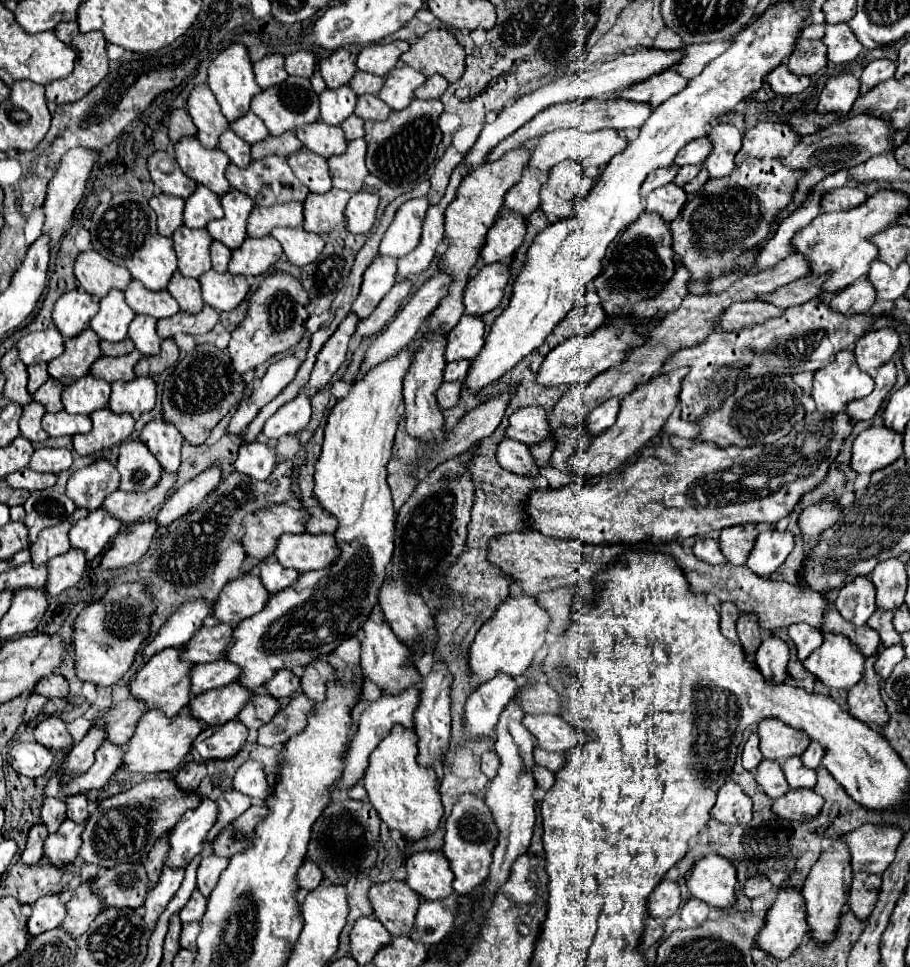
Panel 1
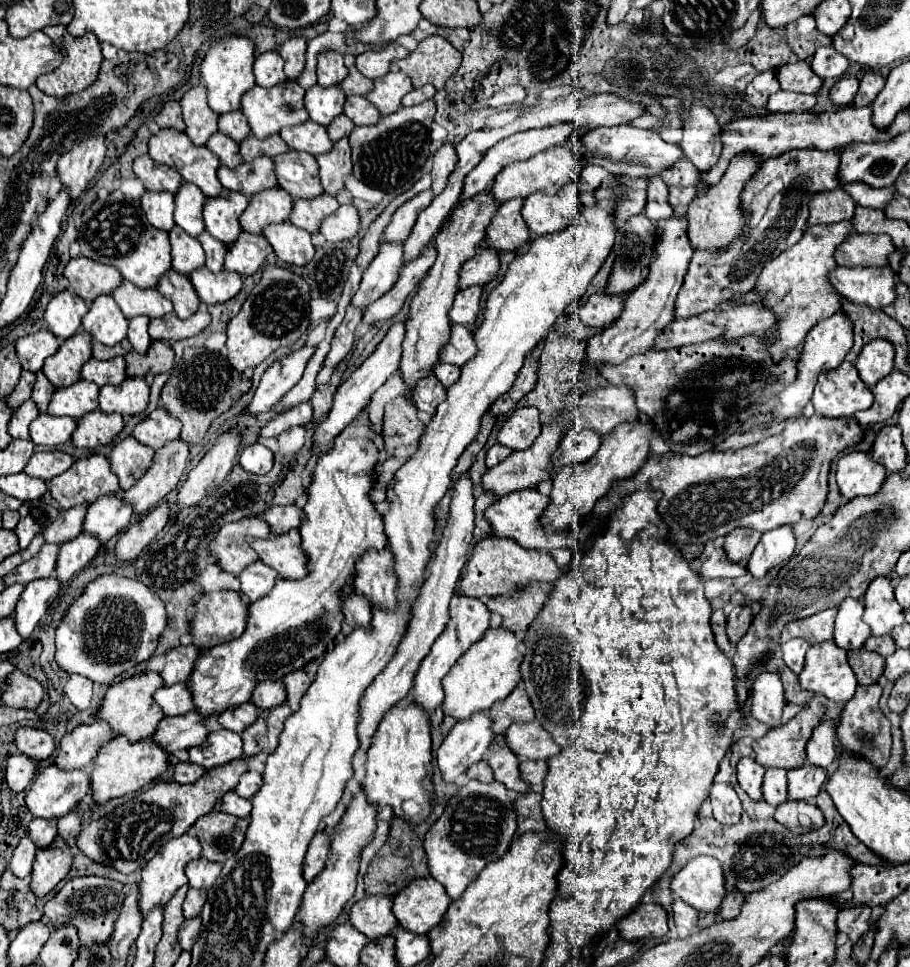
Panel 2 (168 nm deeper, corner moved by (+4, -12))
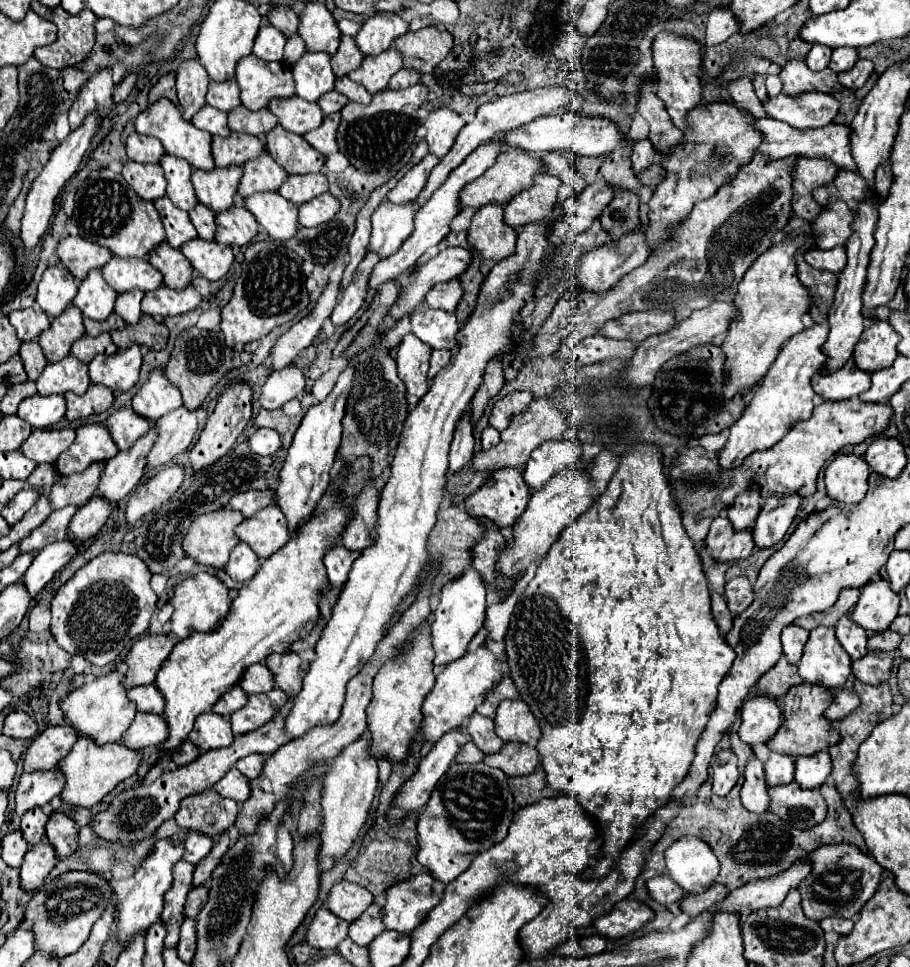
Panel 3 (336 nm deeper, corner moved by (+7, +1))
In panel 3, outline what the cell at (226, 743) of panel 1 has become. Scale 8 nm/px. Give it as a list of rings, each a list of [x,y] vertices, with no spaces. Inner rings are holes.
[[[204,712],[200,718],[196,718],[196,724],[188,738],[200,750],[212,750],[212,748],[230,746],[234,740],[234,734],[228,718],[218,716],[216,712]]]

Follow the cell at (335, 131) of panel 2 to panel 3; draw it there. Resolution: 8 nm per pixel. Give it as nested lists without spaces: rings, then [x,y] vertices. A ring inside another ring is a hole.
[[[332,90],[332,92],[326,92],[324,96],[320,96],[318,106],[322,108],[322,112],[324,112],[326,116],[330,116],[332,112],[340,112],[340,110],[342,110],[342,106],[344,106],[346,102],[348,102],[348,98],[346,98],[344,94],[340,94],[340,92]]]

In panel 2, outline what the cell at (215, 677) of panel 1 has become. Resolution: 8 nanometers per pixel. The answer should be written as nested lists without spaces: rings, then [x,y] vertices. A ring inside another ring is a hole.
[[[175,683],[171,687],[159,689],[153,699],[161,705],[165,715],[185,715],[193,709],[193,697],[187,683]]]

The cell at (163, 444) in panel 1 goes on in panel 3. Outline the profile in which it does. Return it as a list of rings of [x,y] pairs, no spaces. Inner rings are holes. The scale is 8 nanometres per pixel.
[[[154,368],[148,374],[148,380],[132,398],[132,408],[148,420],[158,420],[166,412],[180,408],[182,396],[180,390],[164,376],[164,368]]]

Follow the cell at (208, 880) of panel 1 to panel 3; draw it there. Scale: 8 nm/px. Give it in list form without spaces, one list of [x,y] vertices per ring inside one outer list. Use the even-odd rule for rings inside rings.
[[[188,832],[184,838],[184,860],[190,864],[198,864],[212,848],[212,840],[208,836],[200,836],[200,832]]]

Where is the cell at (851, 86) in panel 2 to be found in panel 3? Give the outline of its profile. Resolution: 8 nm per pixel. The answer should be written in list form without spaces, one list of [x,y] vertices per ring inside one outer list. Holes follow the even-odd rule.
[[[836,48],[836,50],[832,50],[832,58],[830,58],[828,68],[832,68],[836,74],[840,74],[840,72],[850,70],[856,60],[858,60],[856,48]]]

